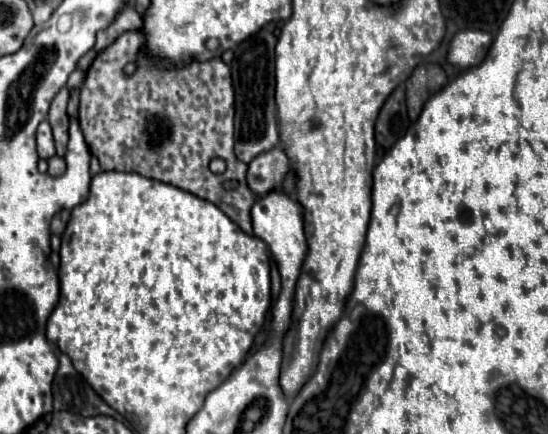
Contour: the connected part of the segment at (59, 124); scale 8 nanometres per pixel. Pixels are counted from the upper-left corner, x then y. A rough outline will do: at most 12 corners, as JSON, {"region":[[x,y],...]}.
{"region":[[61,88],[51,102],[49,118],[57,156],[65,156],[69,116],[69,90]]}

